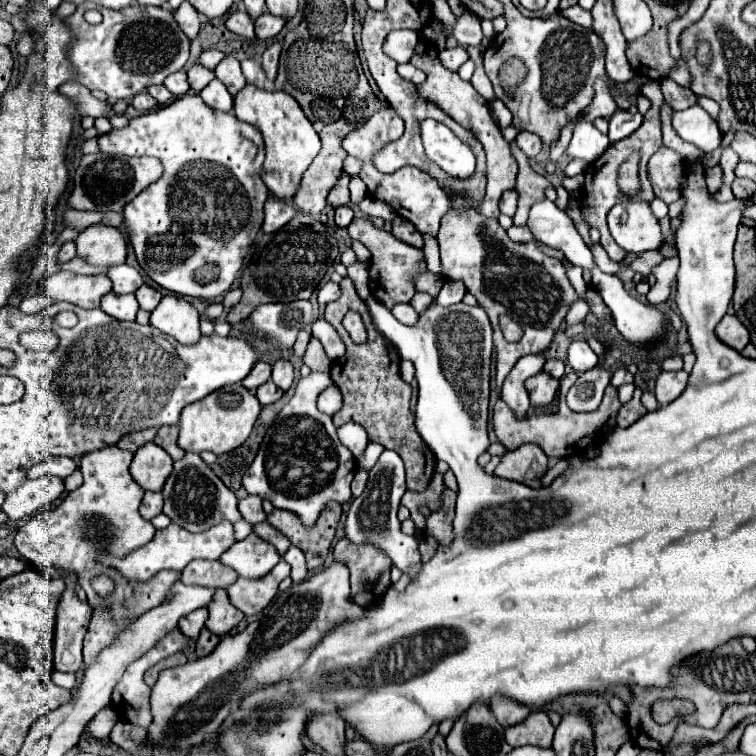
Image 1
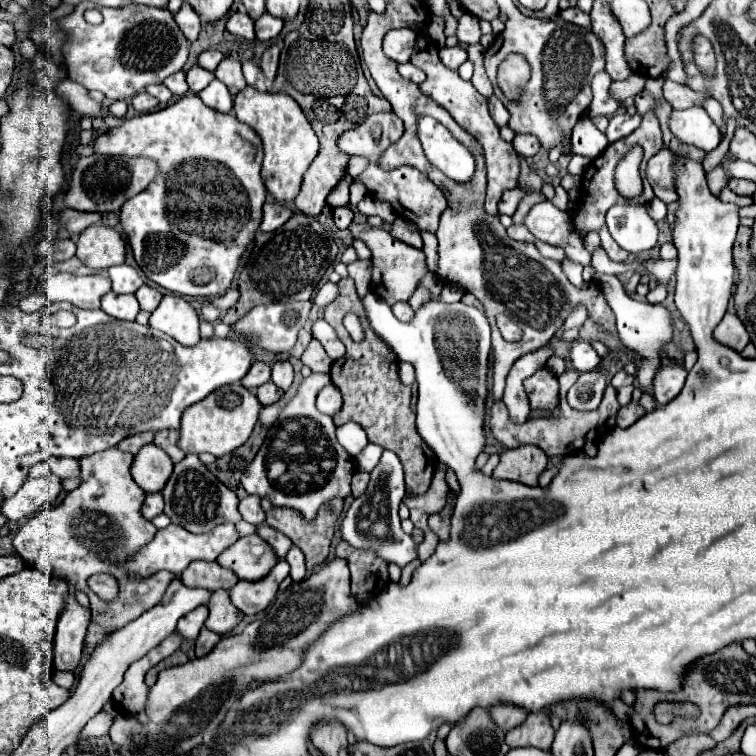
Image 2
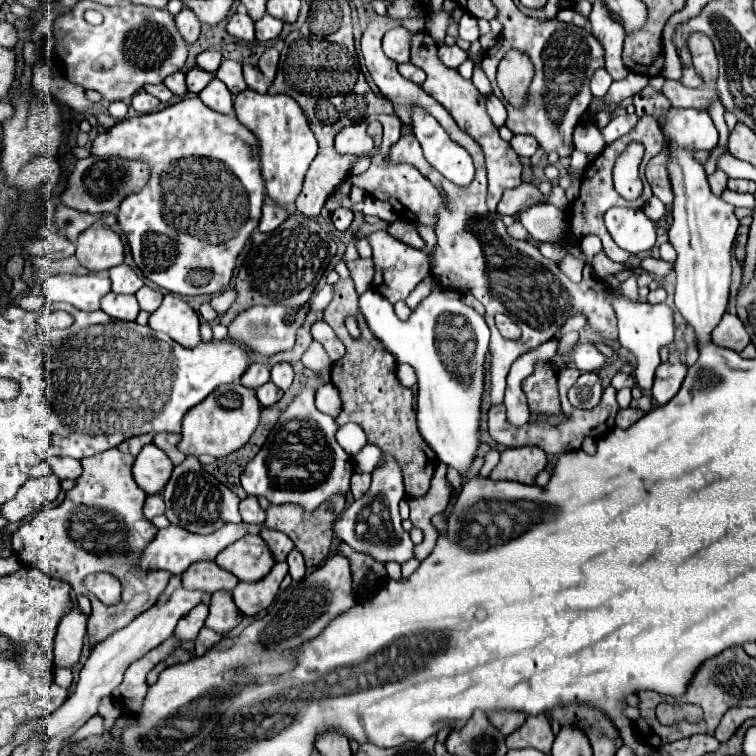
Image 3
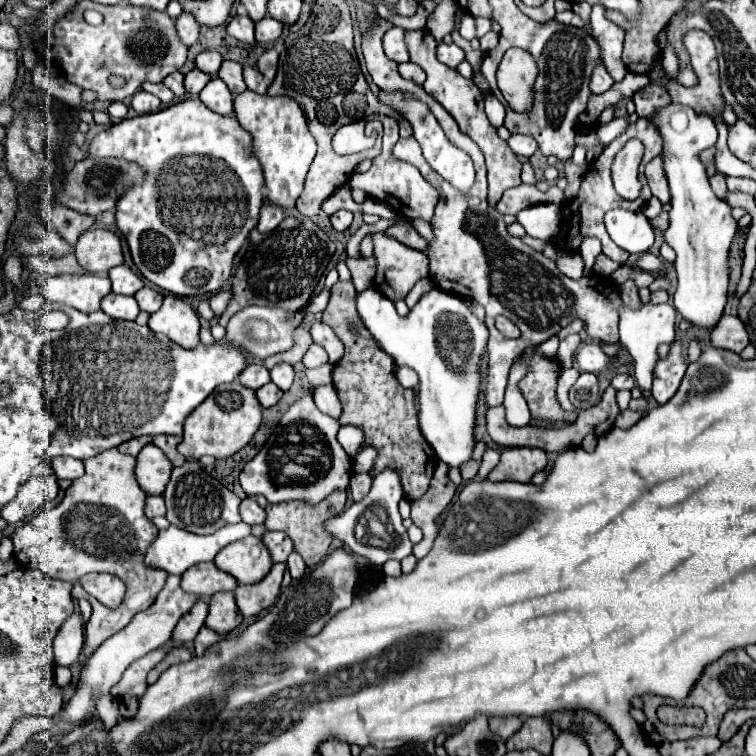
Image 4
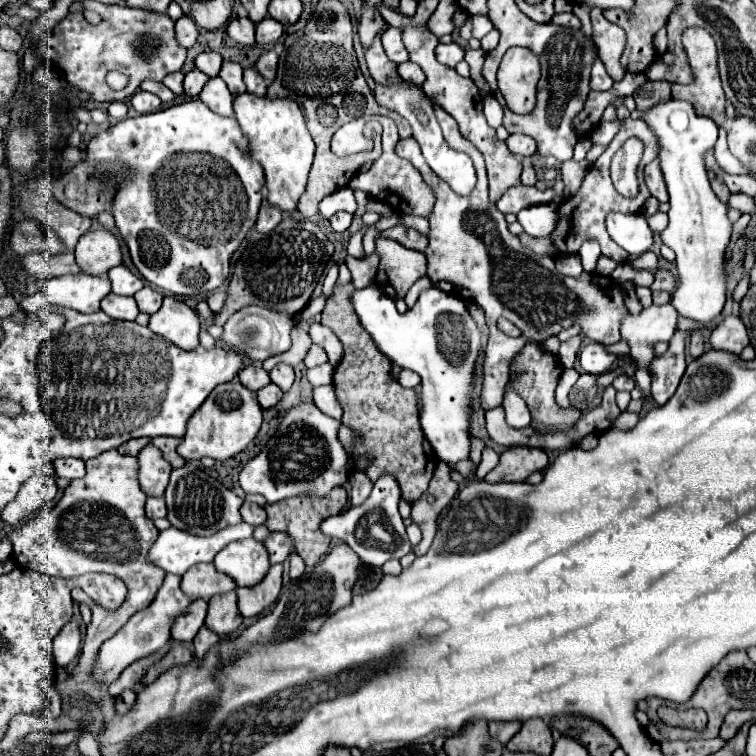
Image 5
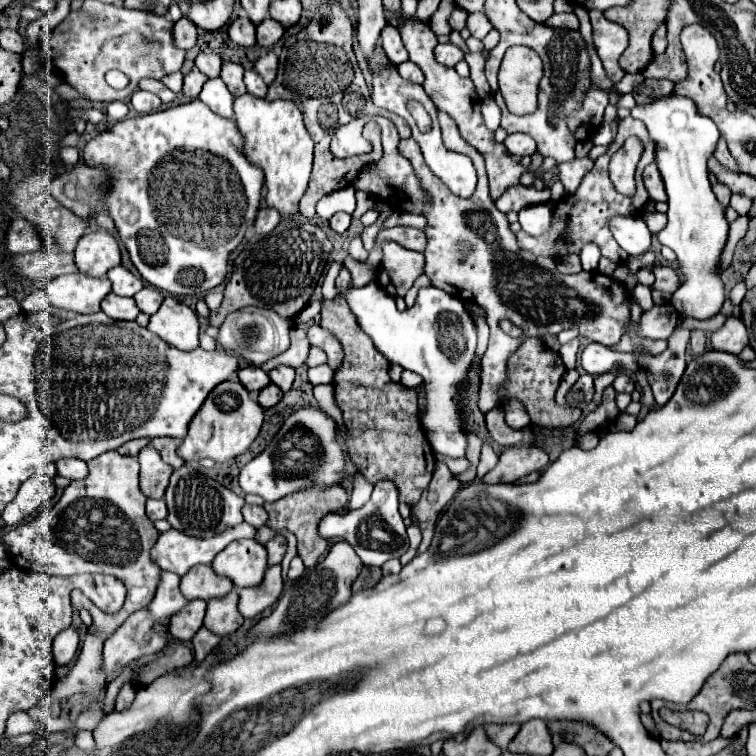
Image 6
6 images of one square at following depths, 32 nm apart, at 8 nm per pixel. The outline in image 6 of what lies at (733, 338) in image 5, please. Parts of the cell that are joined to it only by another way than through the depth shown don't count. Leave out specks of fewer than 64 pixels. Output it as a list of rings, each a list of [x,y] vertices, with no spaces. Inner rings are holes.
[[[730,316],[730,318],[726,318],[724,326],[718,328],[710,336],[710,342],[712,342],[714,350],[722,350],[722,352],[730,352],[730,354],[740,354],[742,348],[748,346],[746,326],[742,324],[740,318]]]

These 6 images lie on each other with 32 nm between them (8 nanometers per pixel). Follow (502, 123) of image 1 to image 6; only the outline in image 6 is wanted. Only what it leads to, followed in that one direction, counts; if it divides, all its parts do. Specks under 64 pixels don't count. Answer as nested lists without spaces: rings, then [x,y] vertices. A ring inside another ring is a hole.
[[[488,96],[484,102],[482,102],[482,116],[486,120],[486,126],[490,130],[496,130],[500,126],[500,118],[502,118],[502,112],[498,108],[498,104],[492,100],[492,96]]]

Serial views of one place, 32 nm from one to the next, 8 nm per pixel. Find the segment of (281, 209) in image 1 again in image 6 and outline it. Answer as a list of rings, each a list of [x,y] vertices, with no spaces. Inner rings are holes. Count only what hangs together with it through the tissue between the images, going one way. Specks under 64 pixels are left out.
[[[262,206],[260,212],[258,212],[254,228],[256,228],[258,234],[268,234],[268,232],[272,232],[272,228],[276,228],[278,222],[280,222],[280,214],[274,208]]]

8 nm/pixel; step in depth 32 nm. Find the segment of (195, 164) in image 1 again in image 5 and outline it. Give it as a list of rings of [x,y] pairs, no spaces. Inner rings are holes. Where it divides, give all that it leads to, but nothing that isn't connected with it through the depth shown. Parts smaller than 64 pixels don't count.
[[[190,98],[156,114],[126,118],[88,142],[88,160],[118,160],[136,170],[136,176],[124,182],[114,198],[116,226],[130,248],[138,272],[168,294],[206,294],[220,288],[230,276],[232,254],[256,224],[264,186],[262,168],[252,160],[246,140],[248,136],[244,136],[234,118],[218,116],[200,98]]]

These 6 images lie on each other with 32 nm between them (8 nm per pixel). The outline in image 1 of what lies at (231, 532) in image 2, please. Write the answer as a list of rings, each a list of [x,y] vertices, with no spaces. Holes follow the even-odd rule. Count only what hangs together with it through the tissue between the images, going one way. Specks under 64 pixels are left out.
[[[222,520],[220,524],[214,524],[208,532],[188,532],[184,528],[180,528],[178,524],[170,524],[164,530],[156,530],[154,538],[136,548],[134,552],[126,554],[126,556],[112,556],[112,554],[102,554],[96,556],[96,562],[108,566],[108,568],[116,568],[130,584],[138,584],[138,582],[148,582],[152,576],[158,574],[158,570],[164,568],[172,568],[172,570],[182,570],[190,560],[196,558],[206,558],[206,560],[218,560],[232,544],[234,544],[234,530],[232,530],[232,522]]]

